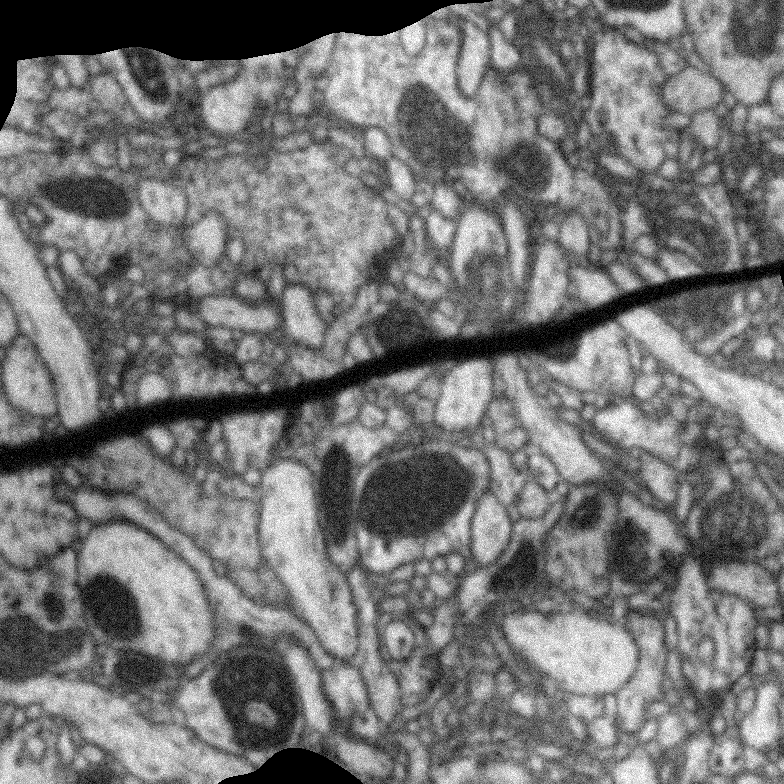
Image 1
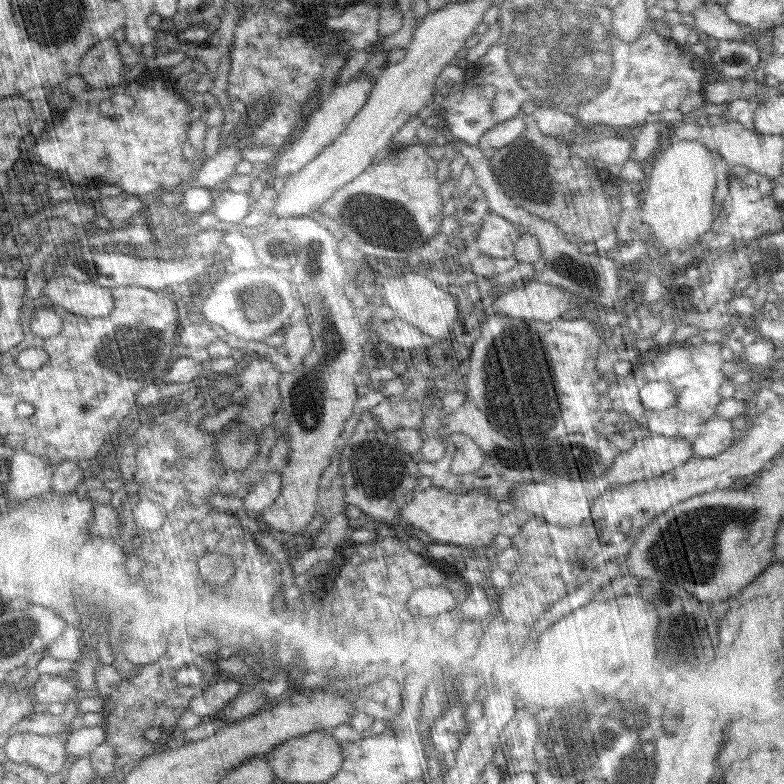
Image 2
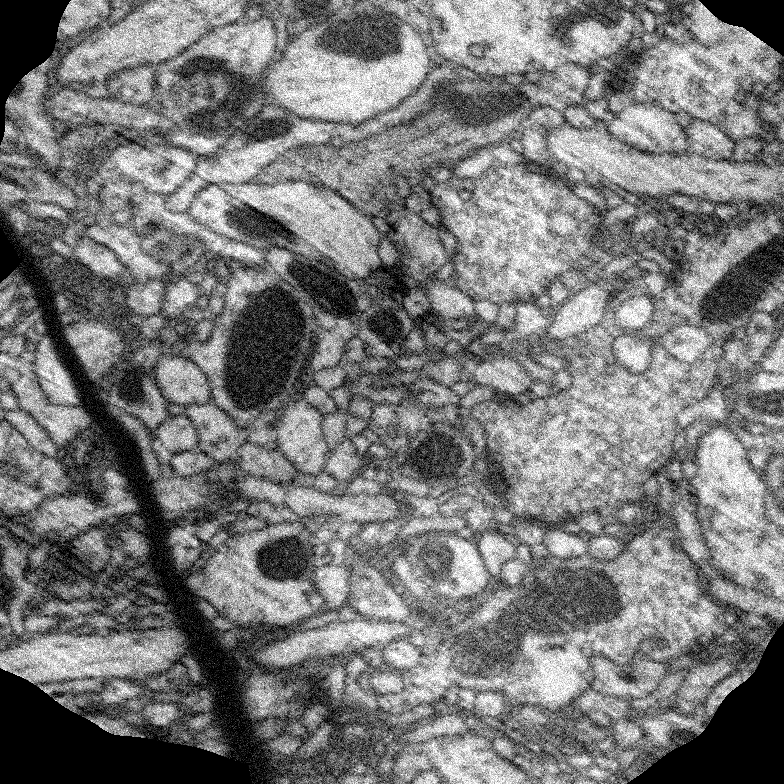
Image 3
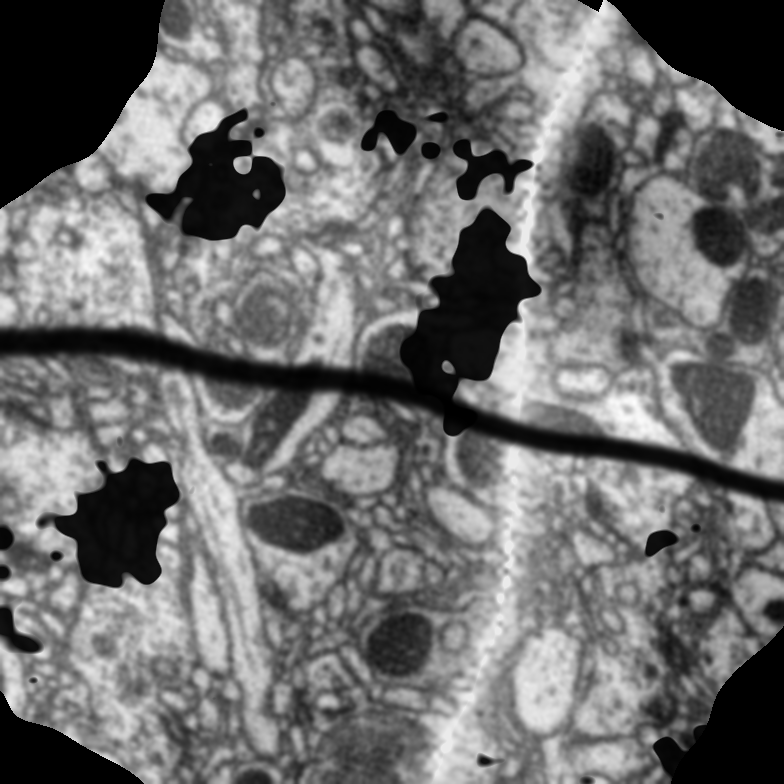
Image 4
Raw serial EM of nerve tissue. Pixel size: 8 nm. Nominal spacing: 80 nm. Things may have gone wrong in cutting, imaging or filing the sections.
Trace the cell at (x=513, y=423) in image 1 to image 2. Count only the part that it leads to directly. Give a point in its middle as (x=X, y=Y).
(x=475, y=262)

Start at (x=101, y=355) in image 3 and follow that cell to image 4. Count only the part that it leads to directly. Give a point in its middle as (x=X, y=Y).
(x=543, y=677)

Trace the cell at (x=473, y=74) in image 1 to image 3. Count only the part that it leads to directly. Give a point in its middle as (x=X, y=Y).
(x=644, y=676)

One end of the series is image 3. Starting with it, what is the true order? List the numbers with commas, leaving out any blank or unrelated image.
3, 1, 2, 4

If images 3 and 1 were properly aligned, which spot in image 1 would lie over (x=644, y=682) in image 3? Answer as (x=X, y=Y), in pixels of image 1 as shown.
(x=453, y=17)

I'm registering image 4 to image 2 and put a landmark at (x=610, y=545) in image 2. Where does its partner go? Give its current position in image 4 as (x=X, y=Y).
(x=646, y=368)

